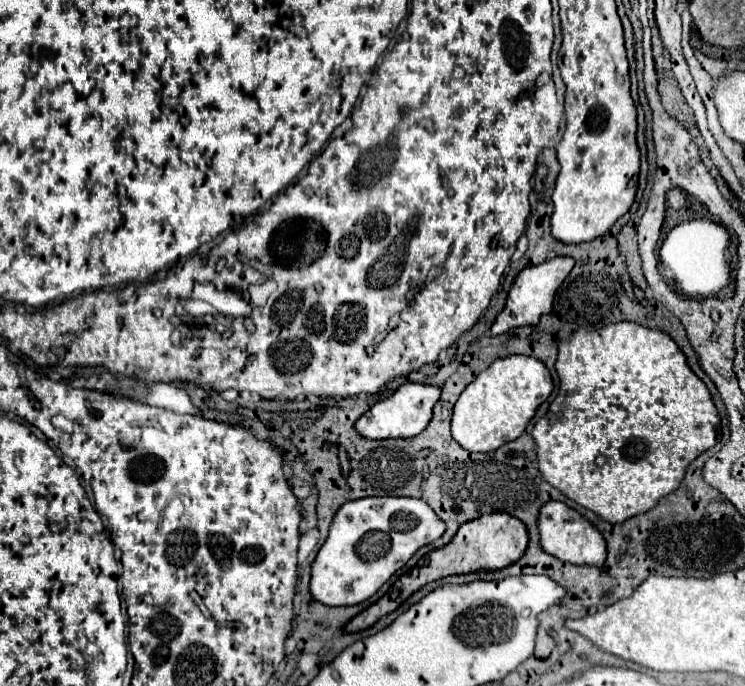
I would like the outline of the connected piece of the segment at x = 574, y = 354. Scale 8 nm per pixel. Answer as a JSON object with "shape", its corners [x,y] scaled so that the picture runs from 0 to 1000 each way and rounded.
{"shape":[[[830,469],[795,484],[773,484],[765,496],[752,499],[746,542],[752,548],[749,577],[714,627],[725,691],[813,761],[838,761],[875,743],[886,726],[913,708],[926,673],[961,647],[966,606],[956,577],[926,539],[907,499],[886,481]]]}

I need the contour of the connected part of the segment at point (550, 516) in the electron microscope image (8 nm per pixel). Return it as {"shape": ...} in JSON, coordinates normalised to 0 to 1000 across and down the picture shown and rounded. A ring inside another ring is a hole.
{"shape":[[[736,732],[722,752],[725,770],[725,793],[730,805],[746,810],[754,819],[765,822],[789,822],[789,825],[808,825],[813,813],[813,790],[811,781],[770,741],[760,738],[757,732]]]}

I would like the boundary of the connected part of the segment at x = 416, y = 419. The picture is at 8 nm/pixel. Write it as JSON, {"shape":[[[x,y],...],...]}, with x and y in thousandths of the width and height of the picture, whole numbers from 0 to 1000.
{"shape":[[[545,557],[540,560],[526,577],[510,583],[502,589],[491,603],[486,603],[478,615],[478,627],[497,641],[515,641],[515,638],[550,638],[564,633],[577,609],[580,609],[580,595],[591,580],[591,566],[588,563],[574,563],[574,560],[558,560],[558,557]]]}

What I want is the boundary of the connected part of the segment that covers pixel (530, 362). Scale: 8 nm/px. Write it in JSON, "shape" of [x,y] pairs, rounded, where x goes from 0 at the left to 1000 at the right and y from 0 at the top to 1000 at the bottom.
{"shape":[[[679,519],[663,525],[652,539],[647,539],[634,560],[617,574],[612,592],[609,592],[609,606],[607,606],[607,638],[631,659],[663,659],[679,644],[693,641],[719,603],[722,592],[738,577],[744,560],[736,536],[714,519]]]}

